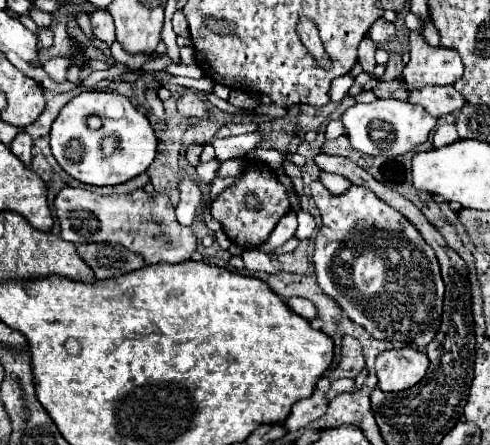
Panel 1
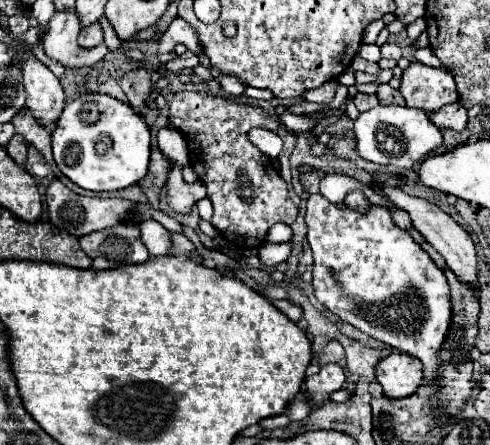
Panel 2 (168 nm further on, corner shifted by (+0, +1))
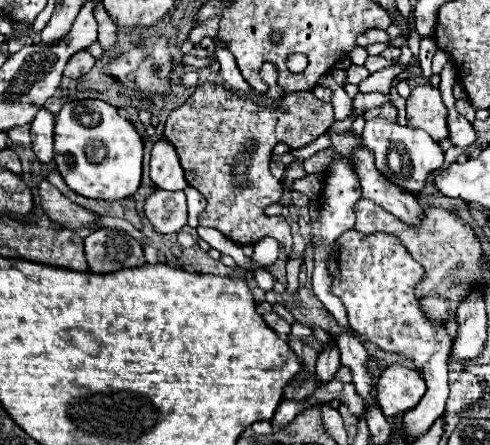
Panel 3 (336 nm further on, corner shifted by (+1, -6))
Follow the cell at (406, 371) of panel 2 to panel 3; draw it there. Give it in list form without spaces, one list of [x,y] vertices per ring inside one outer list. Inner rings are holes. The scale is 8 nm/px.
[[[402,365],[386,367],[376,381],[376,399],[386,417],[396,417],[418,405],[426,383],[416,369]]]

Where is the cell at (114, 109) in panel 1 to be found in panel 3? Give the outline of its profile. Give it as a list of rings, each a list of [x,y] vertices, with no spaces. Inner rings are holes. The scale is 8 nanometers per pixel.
[[[98,99],[66,103],[56,115],[54,163],[66,185],[90,199],[124,199],[138,191],[144,143],[134,125],[120,111]]]

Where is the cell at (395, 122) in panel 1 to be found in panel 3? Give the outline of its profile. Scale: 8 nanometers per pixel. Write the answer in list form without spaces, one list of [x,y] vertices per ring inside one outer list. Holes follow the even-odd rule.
[[[370,119],[366,121],[366,127],[360,135],[362,145],[374,153],[376,159],[376,169],[390,177],[390,181],[406,191],[420,191],[424,187],[424,181],[428,173],[434,169],[440,169],[444,163],[444,153],[440,145],[422,129],[414,129],[408,125],[398,125],[390,123],[388,119]]]

